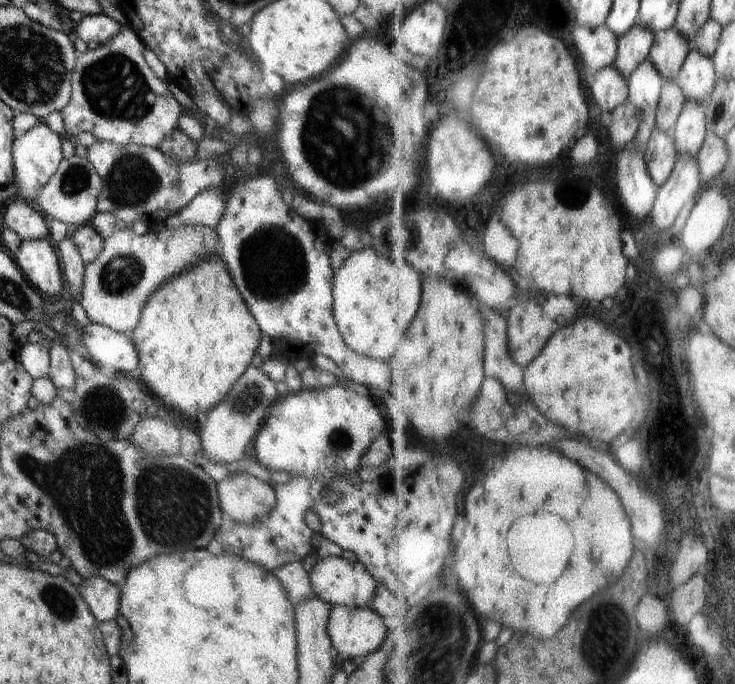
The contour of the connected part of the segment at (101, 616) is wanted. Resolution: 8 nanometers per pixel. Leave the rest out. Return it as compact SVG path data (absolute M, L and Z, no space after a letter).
M92 577L83 579L77 589L88 610L99 623L119 620L120 589L117 586L102 577Z

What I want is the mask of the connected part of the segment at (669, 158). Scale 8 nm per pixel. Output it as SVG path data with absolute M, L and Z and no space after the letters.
M655 127L645 156L654 181L659 187L667 184L675 172L677 161L680 158L674 132Z

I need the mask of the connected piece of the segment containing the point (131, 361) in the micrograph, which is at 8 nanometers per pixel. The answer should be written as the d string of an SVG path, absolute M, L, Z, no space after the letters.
M90 323L82 328L82 344L98 366L116 370L121 377L134 380L140 363L131 338L107 326Z

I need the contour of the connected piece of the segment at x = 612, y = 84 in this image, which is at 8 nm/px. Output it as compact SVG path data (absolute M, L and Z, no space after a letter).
M616 65L595 74L591 91L601 109L611 114L631 98L629 79Z

